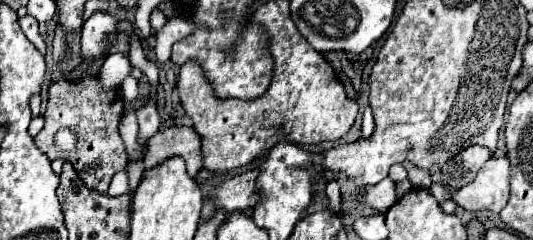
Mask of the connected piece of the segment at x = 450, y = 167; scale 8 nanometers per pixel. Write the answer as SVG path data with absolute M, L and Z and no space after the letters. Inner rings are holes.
M468 146L466 150L458 152L454 158L442 166L442 184L450 186L454 190L466 186L474 180L474 174L482 168L482 164L488 160L488 150L484 146Z

